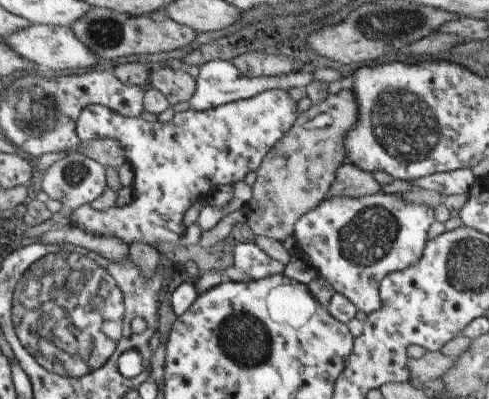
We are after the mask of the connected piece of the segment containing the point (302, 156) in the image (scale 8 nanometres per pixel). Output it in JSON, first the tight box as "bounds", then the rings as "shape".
{"bounds":[245,89,358,243],"shape":[[[343,89],[340,93],[334,95],[329,94],[323,101],[313,104],[309,109],[299,113],[298,118],[292,125],[292,128],[289,129],[289,131],[285,133],[285,135],[267,152],[267,155],[265,155],[261,165],[256,171],[257,178],[252,186],[251,201],[249,200],[245,209],[247,213],[247,223],[255,235],[261,235],[261,237],[271,237],[271,239],[276,239],[277,241],[283,243],[287,237],[290,235],[293,236],[294,225],[297,223],[297,220],[329,197],[328,191],[336,178],[337,168],[344,163],[346,159],[346,147],[343,145],[343,140],[346,141],[346,133],[356,124],[357,120],[358,105],[356,104],[355,98],[352,96],[352,91],[350,89]]]}

